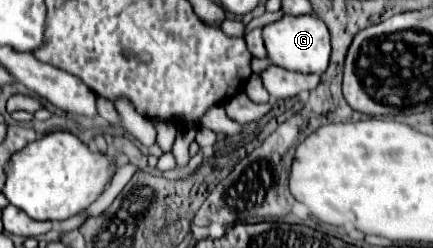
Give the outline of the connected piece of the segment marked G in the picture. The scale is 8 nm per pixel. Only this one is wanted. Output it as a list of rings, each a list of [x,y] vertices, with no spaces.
[[[284,16],[282,20],[264,26],[264,44],[268,50],[268,58],[274,66],[304,72],[304,74],[324,74],[330,60],[330,32],[326,24],[314,16]]]

